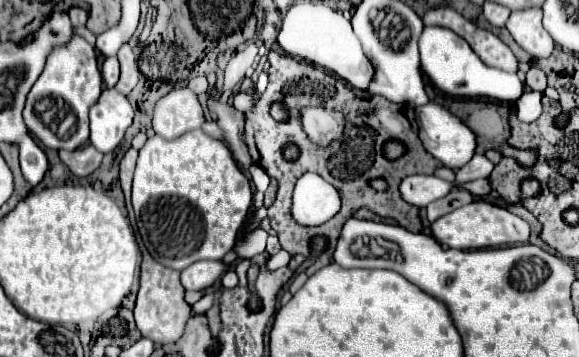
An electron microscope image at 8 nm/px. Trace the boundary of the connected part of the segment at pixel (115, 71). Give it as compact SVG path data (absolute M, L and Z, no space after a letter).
M111 56L103 62L103 80L105 80L105 86L107 88L113 88L119 80L119 62L117 62L117 56Z

